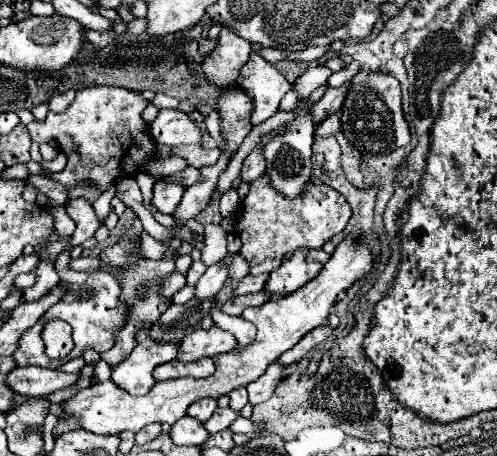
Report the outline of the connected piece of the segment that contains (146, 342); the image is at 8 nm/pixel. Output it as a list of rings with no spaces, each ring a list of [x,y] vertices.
[[[151,326],[135,334],[137,346],[133,352],[113,368],[113,382],[129,394],[145,394],[155,384],[153,370],[159,364],[173,362],[179,352],[177,342],[157,342],[151,338]]]

